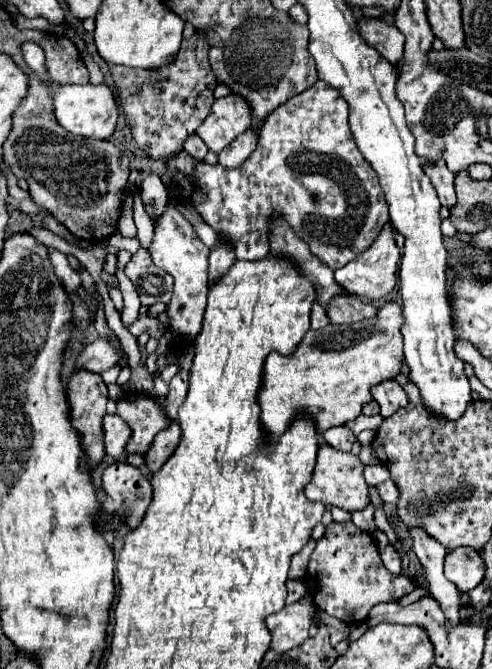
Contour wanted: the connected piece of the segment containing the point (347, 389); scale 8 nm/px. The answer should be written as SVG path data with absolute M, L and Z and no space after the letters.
M385 301L375 319L365 319L353 325L327 325L319 331L309 329L303 341L299 343L297 351L289 357L281 353L271 353L265 361L265 375L263 375L263 389L259 393L261 403L261 423L269 435L269 441L279 439L295 413L309 413L315 423L317 431L323 433L329 427L345 425L347 421L355 419L361 413L365 403L371 403L371 387L383 383L387 379L395 379L403 367L403 343L401 343L401 325L403 325L403 309L397 301Z

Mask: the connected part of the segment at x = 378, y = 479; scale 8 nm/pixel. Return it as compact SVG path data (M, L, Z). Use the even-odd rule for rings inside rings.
M373 465L365 467L365 481L369 485L379 485L379 483L383 483L387 479L389 479L389 473L387 473L385 467L377 467L377 465L375 467Z

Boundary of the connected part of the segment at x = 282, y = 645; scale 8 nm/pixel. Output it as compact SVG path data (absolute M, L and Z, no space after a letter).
M305 597L293 605L285 605L281 611L265 619L267 629L271 631L271 649L289 651L299 647L309 637L309 625L313 621L315 603L311 597Z

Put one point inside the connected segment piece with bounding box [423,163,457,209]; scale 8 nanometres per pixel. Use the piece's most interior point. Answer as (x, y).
(441, 178)

